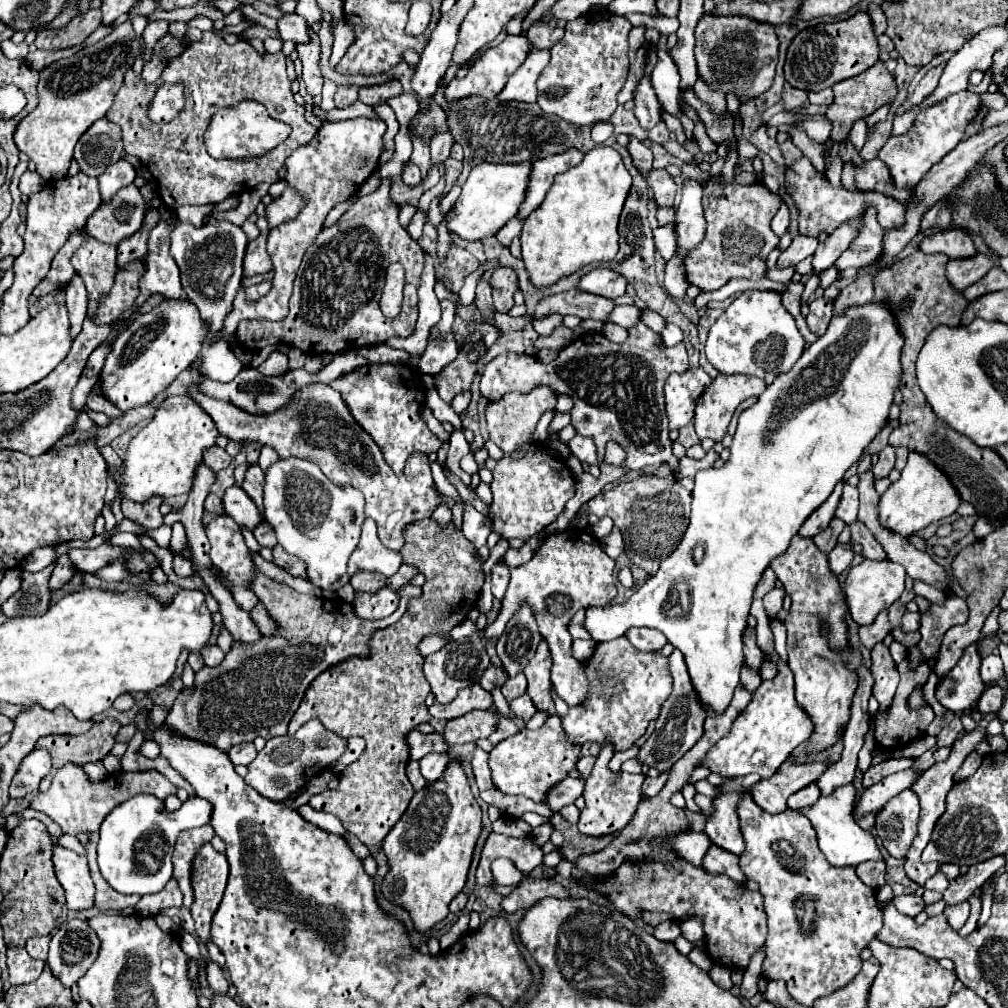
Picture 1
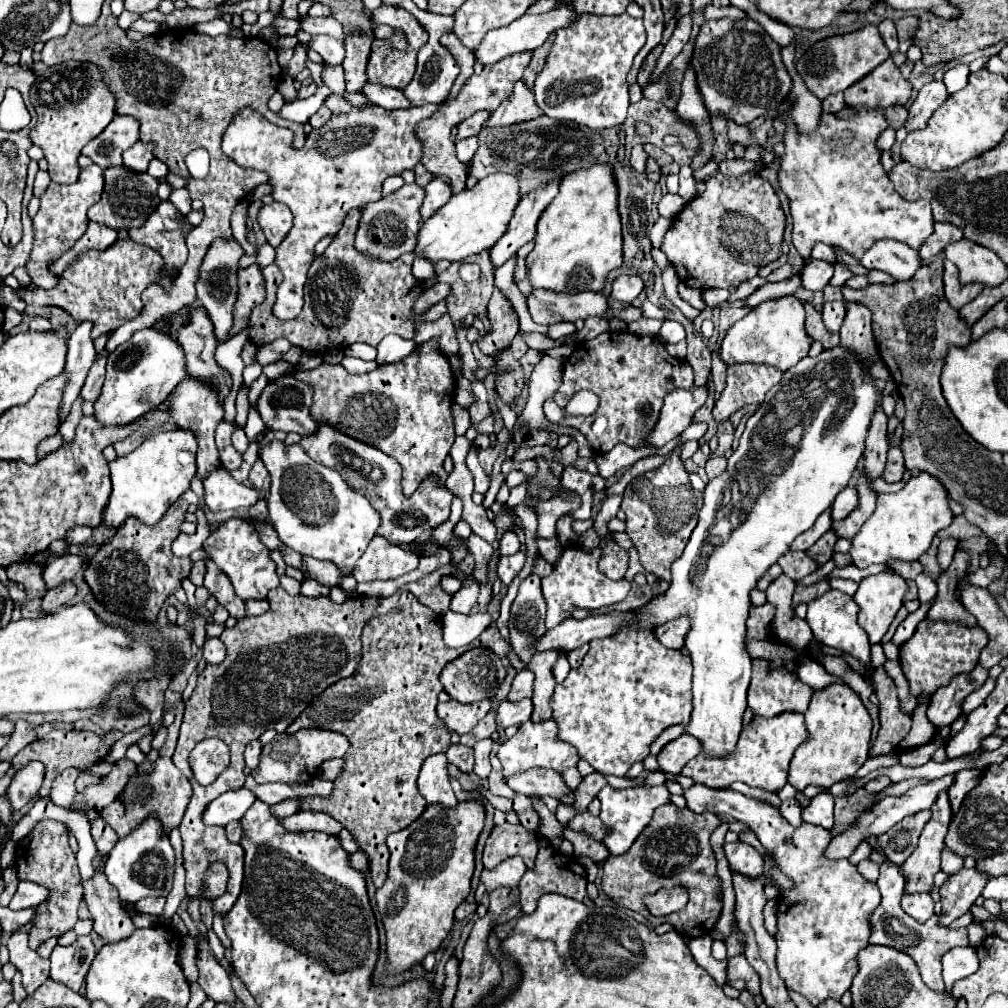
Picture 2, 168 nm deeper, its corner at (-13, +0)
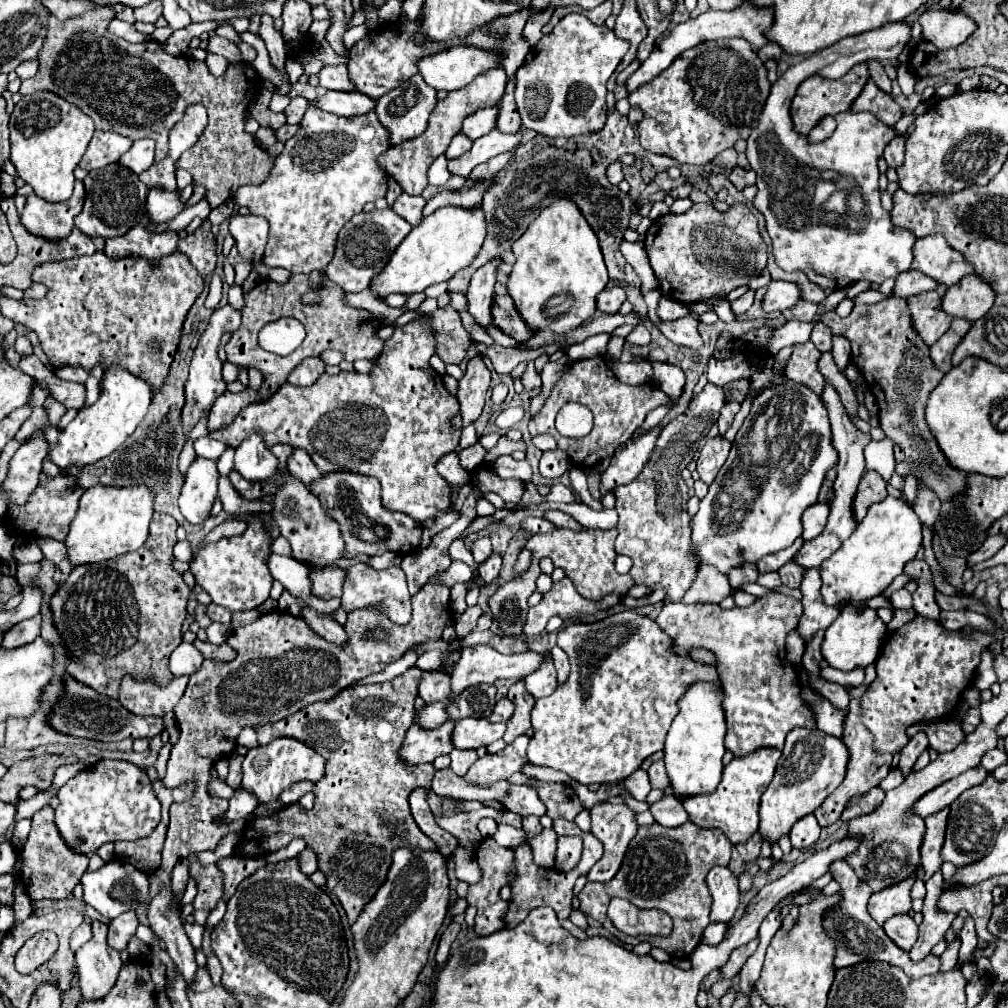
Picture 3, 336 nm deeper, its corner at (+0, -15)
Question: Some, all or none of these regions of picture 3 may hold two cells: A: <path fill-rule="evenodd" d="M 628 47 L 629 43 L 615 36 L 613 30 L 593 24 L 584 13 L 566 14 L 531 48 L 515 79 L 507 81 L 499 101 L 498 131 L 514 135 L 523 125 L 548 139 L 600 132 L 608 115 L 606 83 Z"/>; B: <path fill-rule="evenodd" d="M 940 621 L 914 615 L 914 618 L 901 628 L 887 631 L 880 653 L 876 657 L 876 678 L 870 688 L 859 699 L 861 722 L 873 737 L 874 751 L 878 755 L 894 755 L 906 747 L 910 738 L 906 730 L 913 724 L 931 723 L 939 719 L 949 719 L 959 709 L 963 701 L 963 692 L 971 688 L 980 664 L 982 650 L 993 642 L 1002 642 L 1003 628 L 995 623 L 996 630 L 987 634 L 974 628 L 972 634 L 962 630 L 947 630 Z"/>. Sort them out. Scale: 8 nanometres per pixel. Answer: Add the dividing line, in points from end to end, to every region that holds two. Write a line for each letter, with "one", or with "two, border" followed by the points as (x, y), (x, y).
A: two, border (515, 79), (513, 96), (521, 124)
B: one

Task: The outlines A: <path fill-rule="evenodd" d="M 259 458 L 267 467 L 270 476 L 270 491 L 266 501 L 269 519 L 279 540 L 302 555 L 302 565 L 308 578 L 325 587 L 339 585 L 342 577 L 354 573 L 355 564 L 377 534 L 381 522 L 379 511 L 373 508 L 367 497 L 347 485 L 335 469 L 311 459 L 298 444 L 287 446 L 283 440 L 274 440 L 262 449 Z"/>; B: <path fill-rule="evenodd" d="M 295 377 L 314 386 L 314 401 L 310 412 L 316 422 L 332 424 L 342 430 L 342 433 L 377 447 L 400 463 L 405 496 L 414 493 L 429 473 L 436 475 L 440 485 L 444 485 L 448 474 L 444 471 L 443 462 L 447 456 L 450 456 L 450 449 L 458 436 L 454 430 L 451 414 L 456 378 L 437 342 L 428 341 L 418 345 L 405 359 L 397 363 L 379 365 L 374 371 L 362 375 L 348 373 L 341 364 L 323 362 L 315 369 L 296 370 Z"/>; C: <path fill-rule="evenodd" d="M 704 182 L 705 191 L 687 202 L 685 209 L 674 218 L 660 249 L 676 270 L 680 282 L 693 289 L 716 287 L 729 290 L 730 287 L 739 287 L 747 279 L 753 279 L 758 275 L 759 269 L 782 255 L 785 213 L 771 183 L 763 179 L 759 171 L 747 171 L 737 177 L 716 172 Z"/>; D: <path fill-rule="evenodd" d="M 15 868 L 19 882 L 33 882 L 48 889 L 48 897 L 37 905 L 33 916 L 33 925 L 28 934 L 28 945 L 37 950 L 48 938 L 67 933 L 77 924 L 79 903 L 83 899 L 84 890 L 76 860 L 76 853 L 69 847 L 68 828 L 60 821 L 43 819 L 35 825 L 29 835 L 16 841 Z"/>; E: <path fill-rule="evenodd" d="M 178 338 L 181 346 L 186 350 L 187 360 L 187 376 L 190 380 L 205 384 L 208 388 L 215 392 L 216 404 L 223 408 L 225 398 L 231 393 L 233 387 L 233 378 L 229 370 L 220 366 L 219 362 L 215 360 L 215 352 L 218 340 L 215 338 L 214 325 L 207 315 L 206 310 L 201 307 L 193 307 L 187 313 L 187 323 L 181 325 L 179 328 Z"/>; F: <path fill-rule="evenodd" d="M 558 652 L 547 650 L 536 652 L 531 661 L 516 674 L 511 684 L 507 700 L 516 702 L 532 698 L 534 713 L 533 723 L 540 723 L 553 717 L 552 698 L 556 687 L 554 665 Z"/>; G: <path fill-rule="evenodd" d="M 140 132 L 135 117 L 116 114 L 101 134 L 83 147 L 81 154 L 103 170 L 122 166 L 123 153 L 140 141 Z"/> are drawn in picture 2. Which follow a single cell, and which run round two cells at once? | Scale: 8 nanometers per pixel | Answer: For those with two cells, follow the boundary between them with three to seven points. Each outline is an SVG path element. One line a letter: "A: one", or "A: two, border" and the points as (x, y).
A: two, border (302, 556), (307, 555), (330, 560), (335, 565), (340, 578)
B: one
C: one
D: one
E: one
F: two, border (525, 668), (533, 674), (532, 697)
G: one

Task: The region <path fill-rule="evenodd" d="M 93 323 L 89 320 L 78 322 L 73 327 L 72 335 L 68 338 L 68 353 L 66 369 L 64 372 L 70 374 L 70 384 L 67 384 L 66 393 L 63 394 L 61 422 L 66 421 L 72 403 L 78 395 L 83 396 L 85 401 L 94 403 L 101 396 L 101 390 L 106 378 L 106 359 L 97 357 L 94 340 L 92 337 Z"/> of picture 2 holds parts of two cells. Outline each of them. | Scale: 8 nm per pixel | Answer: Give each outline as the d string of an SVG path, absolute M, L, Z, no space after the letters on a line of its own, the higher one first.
M89 320L78 322L73 327L72 335L68 338L68 353L66 369L70 374L70 384L67 384L63 394L61 422L66 421L72 403L80 395L81 388L86 384L86 377L96 361L97 354L92 337L93 323Z
M101 357L93 362L93 366L86 377L86 384L81 388L80 395L85 401L94 403L101 396L101 390L106 378L106 359Z

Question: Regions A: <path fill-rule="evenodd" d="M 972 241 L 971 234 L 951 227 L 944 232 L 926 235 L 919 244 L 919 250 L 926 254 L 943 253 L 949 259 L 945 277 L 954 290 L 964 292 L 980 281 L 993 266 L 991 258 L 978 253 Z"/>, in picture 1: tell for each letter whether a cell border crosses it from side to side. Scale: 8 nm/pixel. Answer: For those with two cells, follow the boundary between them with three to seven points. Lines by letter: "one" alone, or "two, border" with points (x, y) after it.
A: two, border (977, 252), (970, 258), (953, 258), (949, 260)

